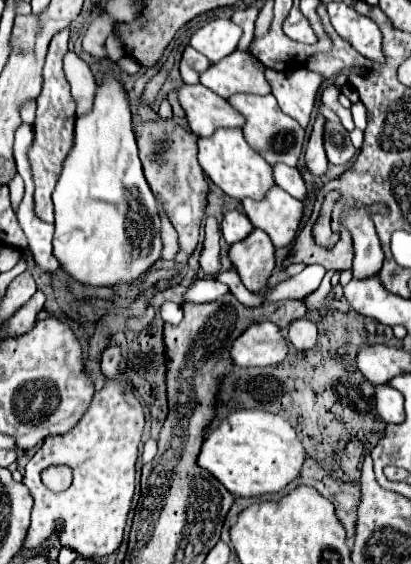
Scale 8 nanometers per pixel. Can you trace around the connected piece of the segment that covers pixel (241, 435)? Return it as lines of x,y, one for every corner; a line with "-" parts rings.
256,409
230,413
224,423
208,435
198,455
198,465
208,469
232,495
262,497
280,493
294,481
306,461
306,451
294,427
280,415

